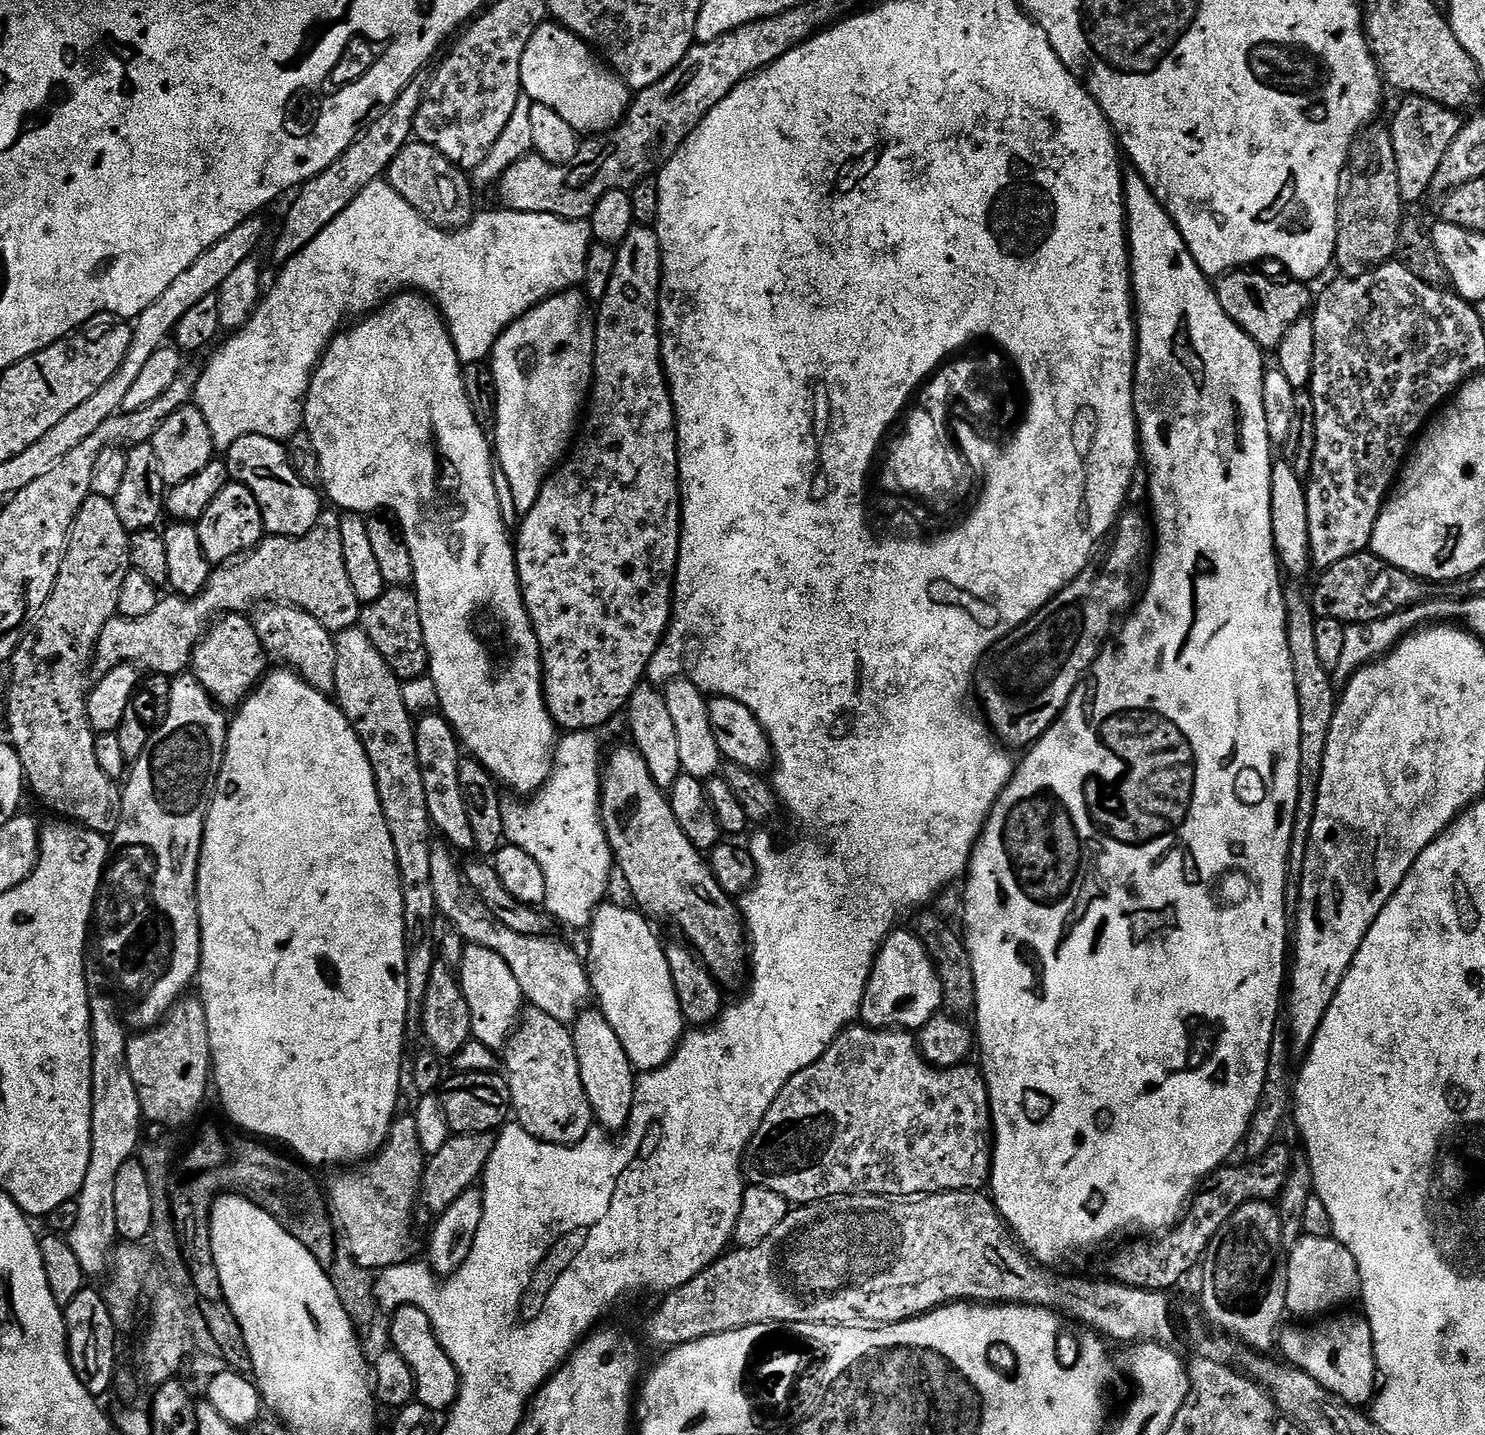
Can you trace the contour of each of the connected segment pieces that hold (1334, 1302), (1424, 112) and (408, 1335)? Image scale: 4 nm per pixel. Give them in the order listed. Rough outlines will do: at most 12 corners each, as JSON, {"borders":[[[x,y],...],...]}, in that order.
{"borders":[[[1332,1236],[1289,1251],[1286,1302],[1304,1322],[1360,1295],[1358,1262]],[[1405,95],[1390,127],[1405,205],[1432,192],[1459,111]],[[391,1313],[391,1347],[414,1374],[415,1403],[447,1413],[460,1375],[430,1318]]]}

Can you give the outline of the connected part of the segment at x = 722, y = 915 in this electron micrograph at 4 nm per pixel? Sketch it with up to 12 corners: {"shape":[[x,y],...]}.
{"shape":[[635,747],[607,753],[600,821],[653,921],[743,985],[737,901]]}

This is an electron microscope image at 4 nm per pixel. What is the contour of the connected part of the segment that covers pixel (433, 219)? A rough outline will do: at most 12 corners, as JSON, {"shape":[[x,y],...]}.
{"shape":[[405,144],[386,179],[436,228],[472,221],[469,173]]}

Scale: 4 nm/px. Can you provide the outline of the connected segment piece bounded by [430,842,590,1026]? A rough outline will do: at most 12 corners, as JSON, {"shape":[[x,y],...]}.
{"shape":[[433,843],[434,902],[468,944],[510,966],[525,1001],[573,1025],[585,1011],[585,961],[555,935],[502,926]]}

